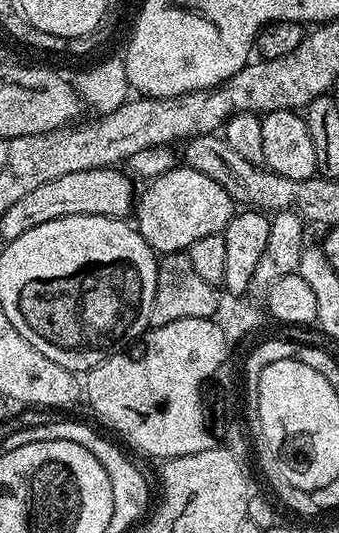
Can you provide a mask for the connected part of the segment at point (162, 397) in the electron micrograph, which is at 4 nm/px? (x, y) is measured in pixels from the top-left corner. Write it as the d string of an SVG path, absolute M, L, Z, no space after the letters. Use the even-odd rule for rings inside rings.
M207 317L202 319L178 319L178 323L166 323L157 329L149 328L141 337L136 338L123 353L110 355L100 365L96 365L93 369L88 370L86 374L86 401L88 397L93 411L114 432L121 433L138 452L145 453L148 457L167 459L170 457L181 457L182 455L198 455L198 451L211 449L211 442L208 439L207 433L204 433L203 425L201 424L200 409L197 404L197 386L200 383L200 378L215 372L220 373L223 370L224 360L228 357L228 348L230 348L230 342L224 337L223 332L216 326L215 322Z

